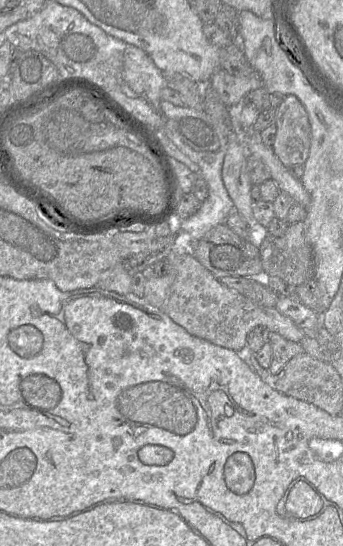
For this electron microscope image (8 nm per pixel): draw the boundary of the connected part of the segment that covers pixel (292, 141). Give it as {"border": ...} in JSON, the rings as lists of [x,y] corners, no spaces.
{"border":[[[286,95],[276,108],[275,124],[277,129],[272,149],[276,156],[287,168],[304,165],[309,156],[310,123],[306,109],[295,95]]]}

